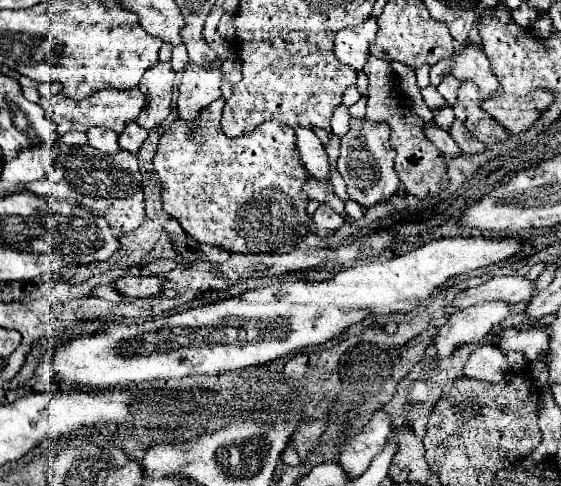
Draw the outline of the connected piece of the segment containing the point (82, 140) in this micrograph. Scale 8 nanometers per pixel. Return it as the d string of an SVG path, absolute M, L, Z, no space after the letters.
M71 131L61 136L61 142L65 142L67 146L81 146L81 144L87 144L87 136L78 131Z

